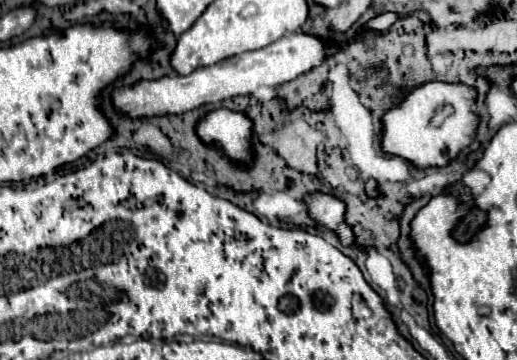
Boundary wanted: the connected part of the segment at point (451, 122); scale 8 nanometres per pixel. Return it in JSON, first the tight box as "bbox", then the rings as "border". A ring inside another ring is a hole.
{"bbox":[381,81,479,169],"border":[[[425,81],[413,89],[407,91],[407,95],[393,107],[385,111],[381,117],[383,125],[383,137],[381,137],[381,151],[387,155],[397,155],[417,169],[427,167],[447,167],[461,149],[469,147],[477,137],[477,125],[479,115],[473,111],[477,101],[475,87],[469,87],[465,83],[445,83],[445,81]],[[451,103],[455,107],[455,113],[449,115],[441,127],[431,127],[431,111],[441,105]]]}

